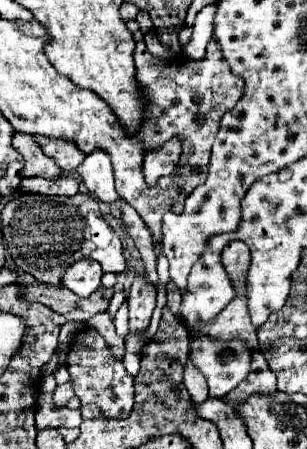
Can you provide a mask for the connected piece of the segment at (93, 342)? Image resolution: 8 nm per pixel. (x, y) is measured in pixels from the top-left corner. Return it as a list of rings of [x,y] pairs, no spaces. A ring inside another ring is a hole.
[[[85,329],[81,343],[73,343],[67,359],[67,369],[71,373],[71,381],[75,385],[75,395],[81,399],[81,415],[83,419],[97,417],[127,417],[133,405],[133,377],[123,369],[123,363],[109,355],[107,343],[95,329]]]

